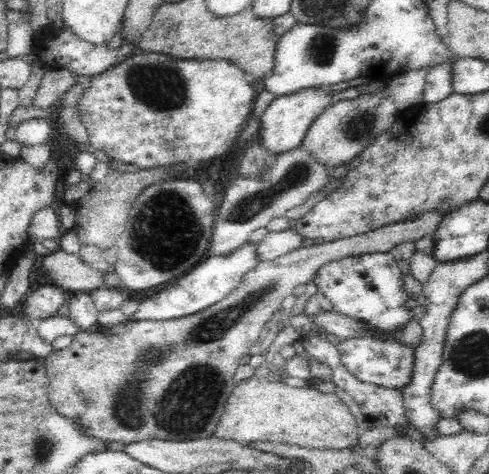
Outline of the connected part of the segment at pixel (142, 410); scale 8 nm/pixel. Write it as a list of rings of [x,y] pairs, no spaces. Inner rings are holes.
[[[432,210],[430,212],[424,212],[419,216],[411,219],[410,221],[398,222],[394,224],[387,224],[386,226],[377,228],[377,230],[372,230],[366,232],[362,235],[357,235],[351,238],[342,238],[338,241],[324,242],[320,246],[310,246],[308,248],[300,248],[299,250],[294,250],[285,256],[275,258],[270,261],[260,261],[256,268],[252,268],[242,278],[242,282],[236,286],[226,298],[220,300],[212,306],[208,306],[205,310],[200,310],[196,314],[192,314],[188,317],[176,318],[176,320],[168,321],[154,321],[154,320],[144,320],[144,321],[132,321],[127,320],[118,326],[101,326],[96,325],[92,330],[78,332],[70,338],[70,344],[65,346],[60,350],[55,350],[52,354],[48,354],[41,358],[42,362],[46,367],[47,379],[49,380],[49,389],[47,390],[47,396],[49,397],[49,404],[53,406],[54,409],[58,411],[58,414],[62,414],[66,418],[71,418],[74,422],[77,422],[84,431],[86,436],[93,436],[94,438],[99,438],[106,442],[122,442],[122,444],[130,444],[131,442],[140,442],[144,440],[192,440],[194,438],[210,438],[213,436],[213,432],[216,430],[216,426],[222,413],[224,412],[225,406],[227,404],[228,397],[232,394],[233,388],[237,385],[236,380],[234,380],[234,374],[236,368],[240,365],[240,360],[249,351],[249,348],[253,346],[254,342],[257,342],[262,328],[266,326],[267,322],[270,322],[272,316],[281,309],[284,298],[292,295],[292,290],[300,284],[307,284],[312,280],[313,276],[316,274],[320,266],[328,264],[328,262],[334,262],[338,258],[346,258],[353,255],[362,254],[373,254],[373,253],[390,253],[392,248],[397,245],[402,245],[403,243],[414,243],[424,236],[432,237],[436,233],[436,228],[445,218],[445,214],[441,210]]]

